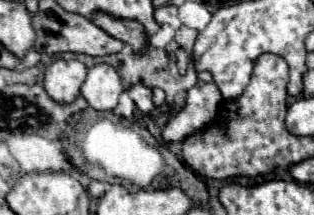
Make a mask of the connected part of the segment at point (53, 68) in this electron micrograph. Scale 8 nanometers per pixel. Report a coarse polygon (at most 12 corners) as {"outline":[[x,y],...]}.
{"outline":[[57,59],[45,69],[45,91],[57,103],[79,95],[87,67]]}

